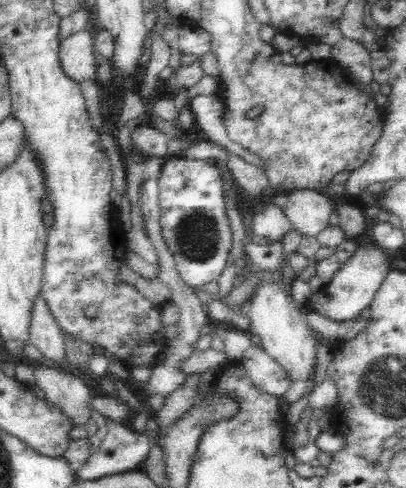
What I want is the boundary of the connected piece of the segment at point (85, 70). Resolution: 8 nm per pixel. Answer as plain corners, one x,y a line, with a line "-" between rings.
90,28
69,35
61,41
59,62
69,78
80,82
95,77
94,35

